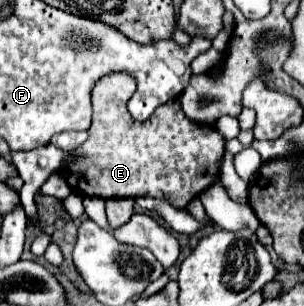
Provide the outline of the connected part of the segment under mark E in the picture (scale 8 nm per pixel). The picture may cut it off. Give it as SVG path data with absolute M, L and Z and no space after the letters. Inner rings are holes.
M107 73L93 85L93 121L89 139L69 153L63 175L67 177L73 193L81 197L161 197L169 199L175 207L185 207L191 199L209 189L221 171L221 157L225 139L215 127L189 121L181 113L181 101L165 105L165 121L157 115L147 121L133 121L127 111L127 101L135 93L137 81L131 73ZM81 179L87 185L81 187Z

